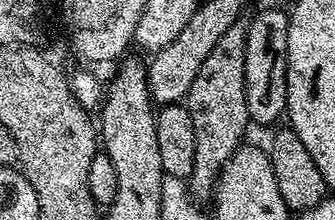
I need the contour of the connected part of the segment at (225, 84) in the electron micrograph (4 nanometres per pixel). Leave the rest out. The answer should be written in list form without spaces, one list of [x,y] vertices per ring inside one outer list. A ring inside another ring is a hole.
[[[238,21],[222,33],[214,49],[210,49],[210,57],[202,61],[202,69],[198,69],[186,96],[186,106],[194,121],[194,167],[187,177],[186,187],[197,200],[211,196],[224,163],[245,142],[244,134],[250,128],[244,72],[247,32],[247,22]]]

